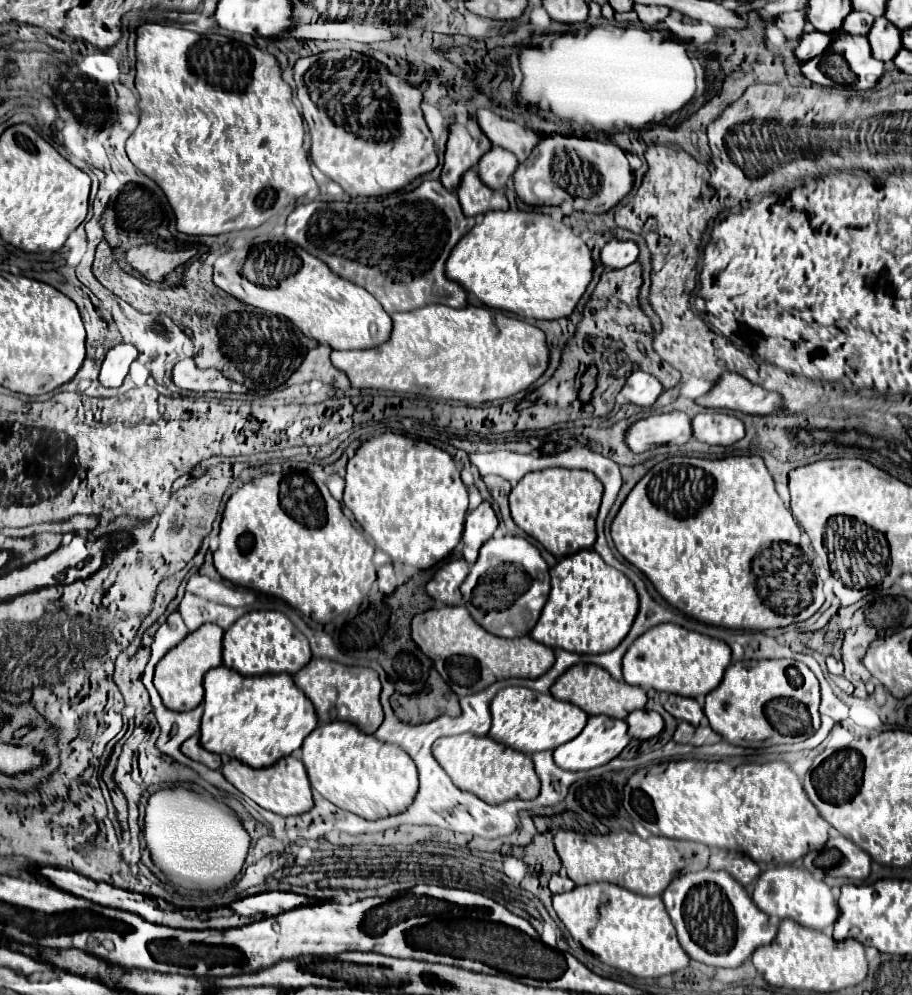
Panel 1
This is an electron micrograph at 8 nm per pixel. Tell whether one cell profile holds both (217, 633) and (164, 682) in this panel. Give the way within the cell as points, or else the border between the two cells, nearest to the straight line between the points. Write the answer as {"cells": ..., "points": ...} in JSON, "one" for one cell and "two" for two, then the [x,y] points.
{"cells":"one","points":[[169,677]]}

